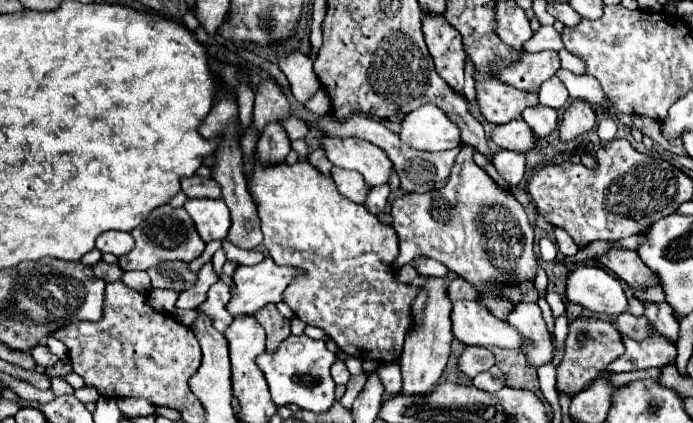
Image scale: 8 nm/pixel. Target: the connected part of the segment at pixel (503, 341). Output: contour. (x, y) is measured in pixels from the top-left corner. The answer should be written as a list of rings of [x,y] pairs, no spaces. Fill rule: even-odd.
[[[459,301],[453,303],[453,335],[461,339],[465,345],[479,347],[499,347],[515,353],[523,353],[527,339],[515,331],[507,321],[491,315],[487,307],[475,301]]]

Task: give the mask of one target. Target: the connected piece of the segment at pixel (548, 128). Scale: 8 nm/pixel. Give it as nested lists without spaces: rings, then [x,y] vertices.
[[[533,105],[523,111],[523,119],[533,127],[533,133],[537,137],[549,135],[557,127],[557,111],[545,105]]]

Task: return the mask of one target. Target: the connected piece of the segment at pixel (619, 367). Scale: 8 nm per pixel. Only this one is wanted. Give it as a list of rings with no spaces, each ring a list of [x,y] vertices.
[[[623,337],[625,343],[625,355],[613,361],[607,371],[635,371],[635,369],[649,369],[657,367],[663,369],[665,365],[673,365],[677,359],[677,347],[673,343],[667,343],[667,339],[651,337],[645,341],[635,341],[629,337]]]

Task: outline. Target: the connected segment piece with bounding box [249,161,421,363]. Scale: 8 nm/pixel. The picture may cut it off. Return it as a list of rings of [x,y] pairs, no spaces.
[[[297,161],[295,165],[275,165],[261,167],[257,163],[249,191],[257,203],[261,217],[261,231],[265,235],[263,243],[271,257],[279,265],[293,265],[305,271],[303,277],[295,277],[283,293],[283,303],[287,303],[293,313],[307,325],[323,329],[337,347],[361,361],[371,359],[379,363],[393,363],[399,359],[407,333],[413,329],[415,321],[411,315],[411,303],[419,295],[421,287],[405,285],[397,281],[397,269],[393,261],[399,253],[399,239],[391,225],[379,221],[377,215],[369,213],[363,205],[353,203],[343,197],[333,179],[319,173],[311,163]]]

